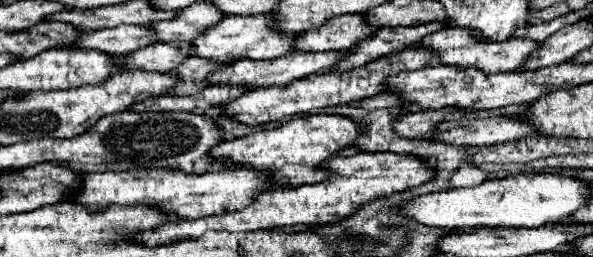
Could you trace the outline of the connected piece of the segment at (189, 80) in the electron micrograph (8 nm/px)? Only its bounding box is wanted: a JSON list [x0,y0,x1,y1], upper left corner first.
[174,57,222,95]

